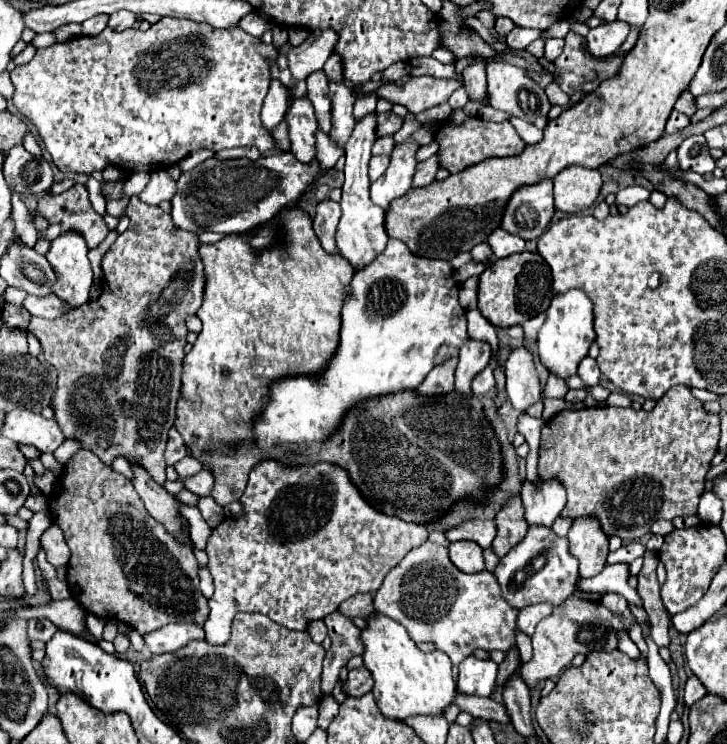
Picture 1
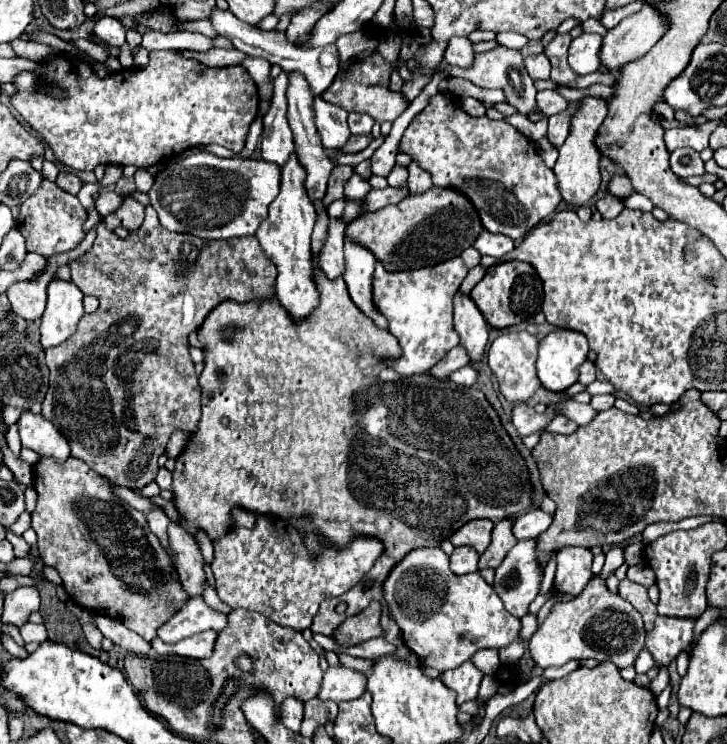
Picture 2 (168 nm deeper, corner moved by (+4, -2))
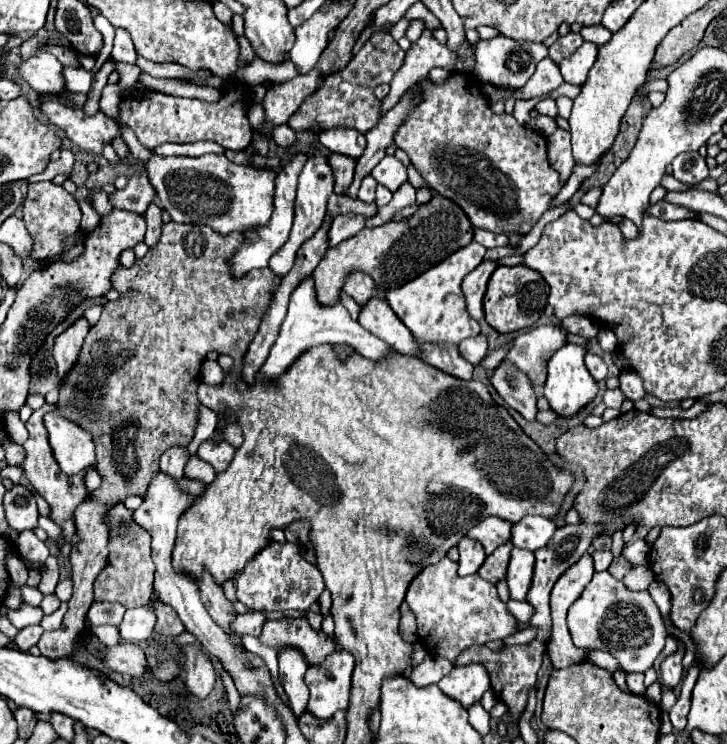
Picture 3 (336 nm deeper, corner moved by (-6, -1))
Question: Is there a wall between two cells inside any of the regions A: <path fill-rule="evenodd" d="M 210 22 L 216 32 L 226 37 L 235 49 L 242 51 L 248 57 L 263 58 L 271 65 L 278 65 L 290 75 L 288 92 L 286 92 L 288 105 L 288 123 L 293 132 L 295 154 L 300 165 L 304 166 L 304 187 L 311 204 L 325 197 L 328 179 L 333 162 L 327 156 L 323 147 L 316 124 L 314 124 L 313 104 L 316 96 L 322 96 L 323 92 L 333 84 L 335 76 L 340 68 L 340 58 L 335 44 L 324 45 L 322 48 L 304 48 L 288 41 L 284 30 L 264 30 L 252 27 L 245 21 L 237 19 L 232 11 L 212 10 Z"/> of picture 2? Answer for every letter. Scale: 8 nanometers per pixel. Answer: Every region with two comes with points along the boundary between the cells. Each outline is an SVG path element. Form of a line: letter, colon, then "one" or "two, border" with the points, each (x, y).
A: two, border (288, 72), (292, 69), (299, 71), (316, 95)

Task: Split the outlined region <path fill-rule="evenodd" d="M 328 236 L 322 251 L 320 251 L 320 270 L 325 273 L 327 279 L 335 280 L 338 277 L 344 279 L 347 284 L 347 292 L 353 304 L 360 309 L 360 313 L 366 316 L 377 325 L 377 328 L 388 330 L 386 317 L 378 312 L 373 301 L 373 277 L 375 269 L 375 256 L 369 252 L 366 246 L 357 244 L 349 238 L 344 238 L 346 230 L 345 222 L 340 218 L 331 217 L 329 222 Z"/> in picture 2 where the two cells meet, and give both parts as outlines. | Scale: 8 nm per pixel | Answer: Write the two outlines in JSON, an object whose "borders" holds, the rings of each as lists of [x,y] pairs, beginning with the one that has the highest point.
{"borders":[[[[331,217],[328,236],[322,251],[320,251],[320,270],[325,273],[327,279],[335,280],[343,278],[345,274],[344,233],[345,222],[340,218]]],[[[344,238],[345,274],[343,275],[347,292],[353,304],[360,309],[360,313],[377,325],[377,328],[388,330],[386,317],[378,312],[373,301],[373,277],[375,256],[366,246],[357,244],[349,238]]]]}

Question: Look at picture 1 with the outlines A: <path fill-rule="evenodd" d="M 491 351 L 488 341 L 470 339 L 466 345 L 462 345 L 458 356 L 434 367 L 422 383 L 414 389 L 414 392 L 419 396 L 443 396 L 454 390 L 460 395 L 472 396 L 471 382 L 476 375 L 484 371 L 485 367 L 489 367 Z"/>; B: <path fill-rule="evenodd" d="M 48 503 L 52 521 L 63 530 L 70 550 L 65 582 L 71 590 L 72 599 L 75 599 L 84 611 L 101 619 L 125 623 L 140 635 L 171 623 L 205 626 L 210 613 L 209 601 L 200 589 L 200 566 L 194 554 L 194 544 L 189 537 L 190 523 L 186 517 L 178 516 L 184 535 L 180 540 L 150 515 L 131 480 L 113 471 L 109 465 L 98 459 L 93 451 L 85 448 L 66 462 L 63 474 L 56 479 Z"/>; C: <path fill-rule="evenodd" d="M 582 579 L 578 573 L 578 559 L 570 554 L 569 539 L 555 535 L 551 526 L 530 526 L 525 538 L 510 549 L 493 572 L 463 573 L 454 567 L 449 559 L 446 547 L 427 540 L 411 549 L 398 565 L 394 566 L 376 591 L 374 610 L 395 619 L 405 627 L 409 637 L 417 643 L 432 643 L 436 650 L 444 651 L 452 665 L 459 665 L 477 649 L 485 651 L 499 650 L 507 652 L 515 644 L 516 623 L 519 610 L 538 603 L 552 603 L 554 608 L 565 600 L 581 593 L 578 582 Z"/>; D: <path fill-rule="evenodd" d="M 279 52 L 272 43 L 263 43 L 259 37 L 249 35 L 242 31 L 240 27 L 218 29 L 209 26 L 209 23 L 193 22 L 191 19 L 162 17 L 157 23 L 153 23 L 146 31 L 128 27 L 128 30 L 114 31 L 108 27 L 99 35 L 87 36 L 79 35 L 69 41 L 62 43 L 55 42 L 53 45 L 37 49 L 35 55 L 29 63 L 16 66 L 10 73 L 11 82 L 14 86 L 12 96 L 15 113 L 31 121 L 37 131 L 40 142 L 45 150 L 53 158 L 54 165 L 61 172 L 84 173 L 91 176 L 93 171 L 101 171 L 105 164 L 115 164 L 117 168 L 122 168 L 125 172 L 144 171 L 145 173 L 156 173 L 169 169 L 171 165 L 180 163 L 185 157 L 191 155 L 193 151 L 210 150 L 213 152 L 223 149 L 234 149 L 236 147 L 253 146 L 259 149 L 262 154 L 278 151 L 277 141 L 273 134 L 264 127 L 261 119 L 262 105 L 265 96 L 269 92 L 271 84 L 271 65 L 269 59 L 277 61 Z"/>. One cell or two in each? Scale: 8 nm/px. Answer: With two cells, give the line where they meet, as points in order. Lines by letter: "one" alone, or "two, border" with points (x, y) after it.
A: two, border (458, 356), (453, 373), (454, 389)
B: one
C: two, border (492, 572), (491, 574), (498, 582), (502, 597), (518, 610)
D: one

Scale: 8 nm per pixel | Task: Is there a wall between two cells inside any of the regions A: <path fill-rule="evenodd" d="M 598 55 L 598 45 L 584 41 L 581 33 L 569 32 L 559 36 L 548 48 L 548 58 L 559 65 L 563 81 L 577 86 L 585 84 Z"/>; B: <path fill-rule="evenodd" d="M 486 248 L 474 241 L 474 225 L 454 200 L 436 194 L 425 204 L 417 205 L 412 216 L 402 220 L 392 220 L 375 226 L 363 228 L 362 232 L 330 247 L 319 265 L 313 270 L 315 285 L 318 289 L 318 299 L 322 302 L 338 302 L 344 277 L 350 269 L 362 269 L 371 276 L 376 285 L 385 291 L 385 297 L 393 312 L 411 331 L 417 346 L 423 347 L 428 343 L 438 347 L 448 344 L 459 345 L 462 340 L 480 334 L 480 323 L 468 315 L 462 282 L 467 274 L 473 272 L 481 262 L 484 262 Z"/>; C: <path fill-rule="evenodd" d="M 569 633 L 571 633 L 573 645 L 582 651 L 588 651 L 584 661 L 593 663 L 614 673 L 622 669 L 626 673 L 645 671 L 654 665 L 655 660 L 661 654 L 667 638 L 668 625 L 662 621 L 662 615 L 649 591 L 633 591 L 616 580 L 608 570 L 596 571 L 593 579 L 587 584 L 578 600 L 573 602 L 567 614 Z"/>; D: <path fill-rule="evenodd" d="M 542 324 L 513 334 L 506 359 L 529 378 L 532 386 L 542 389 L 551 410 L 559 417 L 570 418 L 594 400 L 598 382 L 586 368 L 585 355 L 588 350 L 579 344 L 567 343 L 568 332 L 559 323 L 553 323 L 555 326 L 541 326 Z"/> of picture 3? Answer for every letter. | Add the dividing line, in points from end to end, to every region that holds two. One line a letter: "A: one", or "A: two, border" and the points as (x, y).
A: two, border (584, 41), (568, 57), (557, 64)
B: two, border (473, 241), (460, 247), (441, 262), (400, 286), (384, 290)
C: two, border (588, 652), (590, 650), (607, 651), (616, 659), (620, 668)
D: two, border (566, 343), (549, 358), (547, 374), (542, 389)

